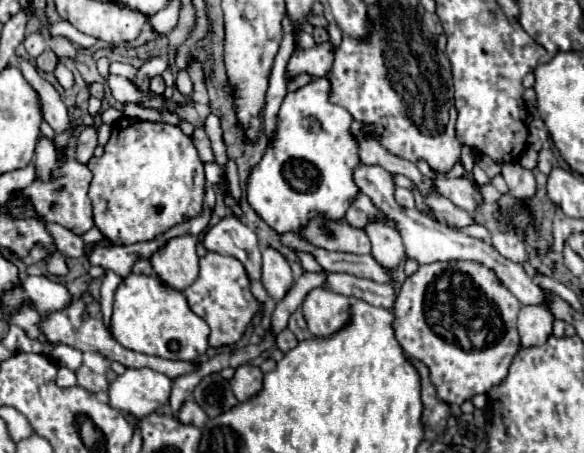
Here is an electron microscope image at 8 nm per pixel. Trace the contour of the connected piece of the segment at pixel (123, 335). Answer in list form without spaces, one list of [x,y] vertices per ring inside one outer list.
[[[128,275],[122,279],[114,293],[110,331],[126,349],[178,361],[196,361],[204,357],[210,335],[210,327],[190,311],[186,297],[180,291],[162,285],[156,275]]]

